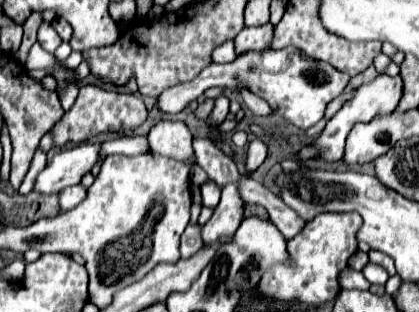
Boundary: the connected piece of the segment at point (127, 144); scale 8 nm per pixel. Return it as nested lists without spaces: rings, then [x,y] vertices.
[[[116,137],[110,141],[104,141],[100,147],[100,161],[92,167],[91,173],[95,177],[100,172],[102,161],[112,155],[112,153],[122,153],[122,155],[138,155],[138,153],[146,153],[148,151],[148,143],[146,137]]]

